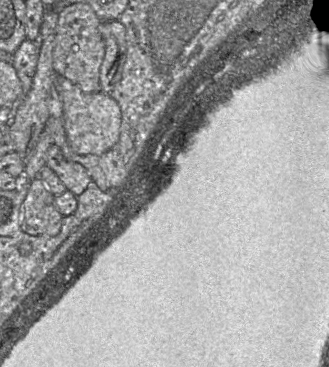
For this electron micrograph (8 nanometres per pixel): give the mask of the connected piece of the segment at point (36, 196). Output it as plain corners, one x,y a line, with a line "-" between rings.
34,178
22,203
20,228
31,236
55,236
59,233
63,216
54,204
55,196
42,180

